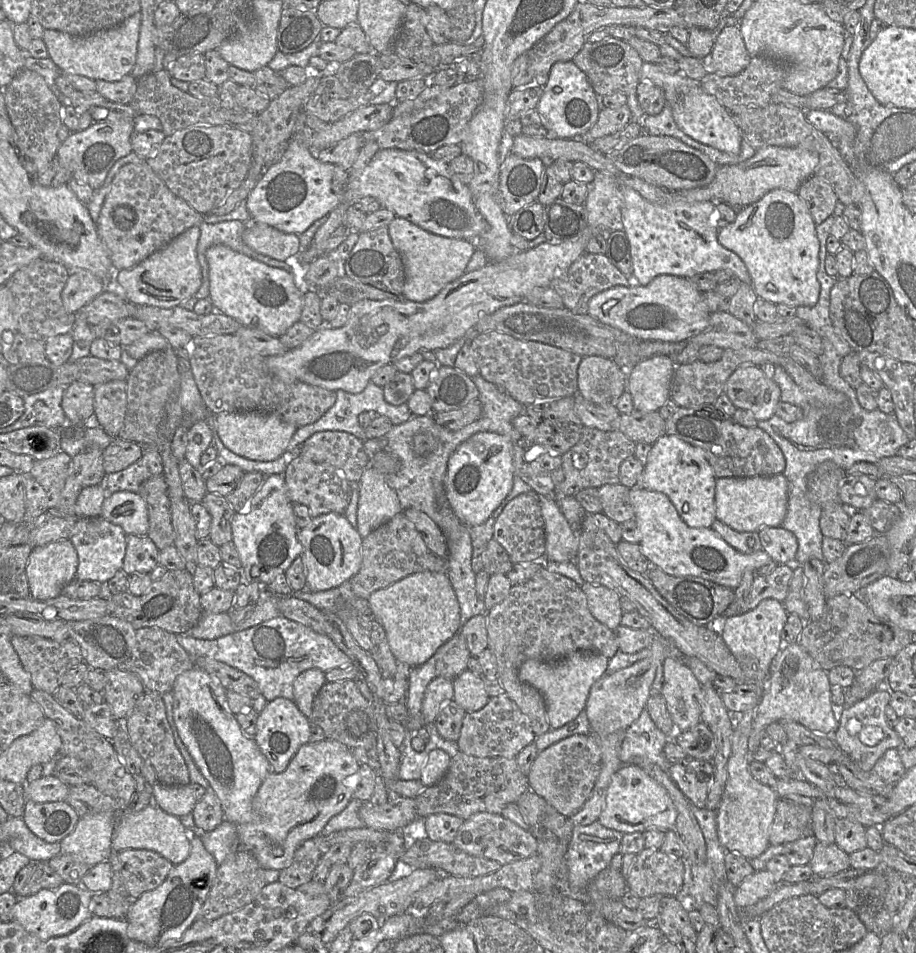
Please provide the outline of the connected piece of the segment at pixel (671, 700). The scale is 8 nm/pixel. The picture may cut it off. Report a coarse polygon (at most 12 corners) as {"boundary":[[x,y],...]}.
{"boundary":[[676,657],[660,690],[676,731],[701,721],[701,684]]}

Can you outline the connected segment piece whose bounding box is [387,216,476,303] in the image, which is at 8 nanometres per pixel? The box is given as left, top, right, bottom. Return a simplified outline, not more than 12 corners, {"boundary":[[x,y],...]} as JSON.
{"boundary":[[397,216],[387,228],[404,262],[401,297],[421,303],[465,274],[474,240]]}

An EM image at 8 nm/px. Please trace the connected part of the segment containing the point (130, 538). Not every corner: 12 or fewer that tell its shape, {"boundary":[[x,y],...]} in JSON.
{"boundary":[[126,535],[122,571],[150,574],[159,550],[148,536]]}

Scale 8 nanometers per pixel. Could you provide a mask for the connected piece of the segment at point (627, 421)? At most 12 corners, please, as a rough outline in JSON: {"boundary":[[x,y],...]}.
{"boundary":[[658,411],[620,414],[619,430],[653,444],[666,434]]}

